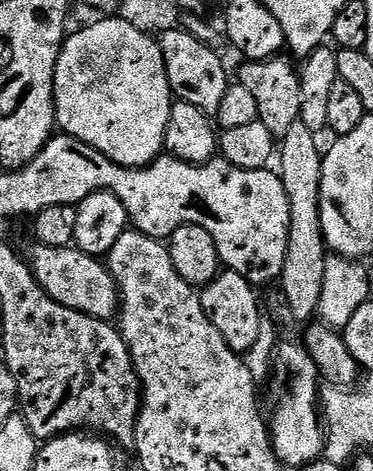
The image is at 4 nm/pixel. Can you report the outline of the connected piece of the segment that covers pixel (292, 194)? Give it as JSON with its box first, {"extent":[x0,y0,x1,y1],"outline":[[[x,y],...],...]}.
{"extent":[279,122,327,320],"outline":[[[303,122],[291,125],[287,137],[279,140],[279,174],[283,189],[287,189],[287,201],[291,205],[291,225],[287,241],[287,257],[283,261],[283,273],[279,280],[285,303],[297,319],[312,320],[318,314],[323,293],[323,269],[327,248],[321,224],[321,161],[322,148],[317,148],[318,136]]]}

